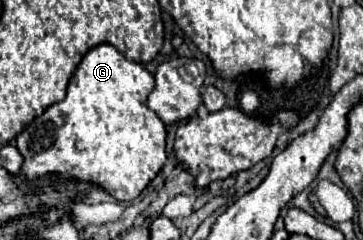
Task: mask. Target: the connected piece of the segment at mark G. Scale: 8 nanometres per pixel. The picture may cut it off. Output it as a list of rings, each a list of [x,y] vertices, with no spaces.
[[[102,43],[90,49],[76,67],[68,95],[60,103],[50,105],[42,117],[36,117],[18,137],[16,147],[22,151],[22,173],[32,181],[46,175],[64,175],[78,181],[90,181],[104,187],[118,201],[136,199],[148,183],[162,171],[166,163],[166,127],[148,109],[146,97],[154,89],[154,75],[140,63],[128,61],[114,45]]]

